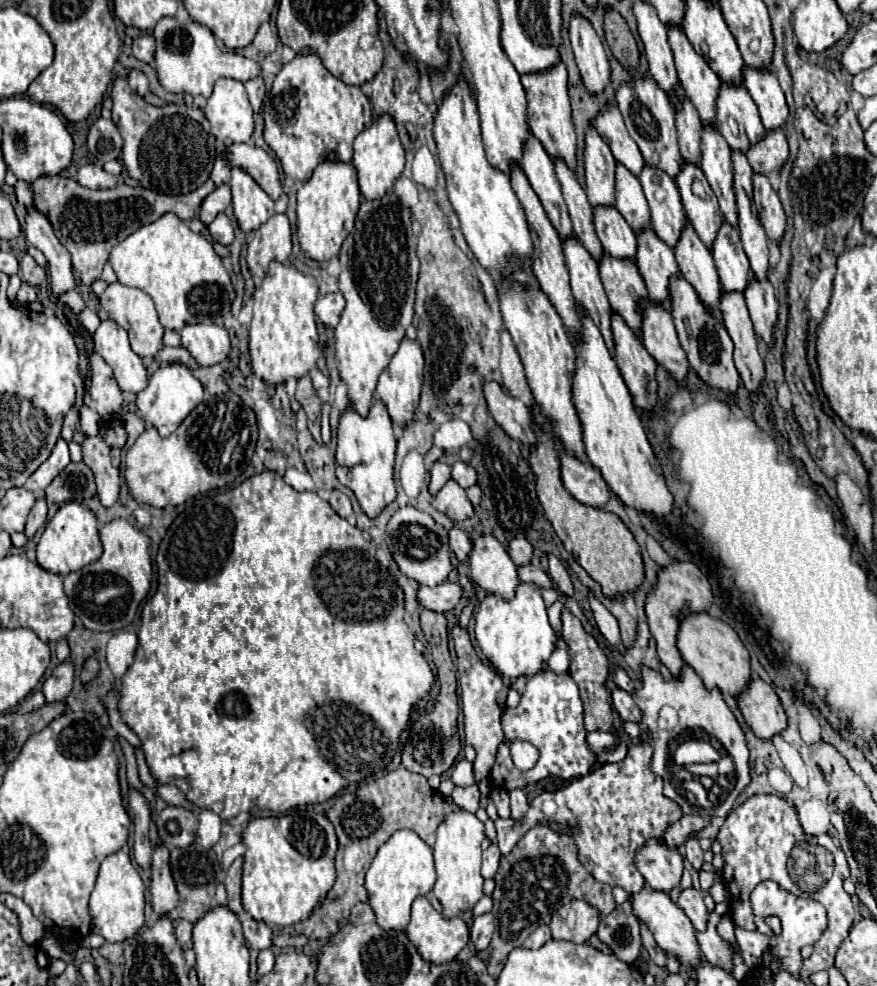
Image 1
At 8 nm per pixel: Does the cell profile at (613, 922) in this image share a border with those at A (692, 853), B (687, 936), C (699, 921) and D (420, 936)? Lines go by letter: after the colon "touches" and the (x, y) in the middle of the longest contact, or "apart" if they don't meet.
A: apart
B: touches (633, 912)
C: apart
D: apart

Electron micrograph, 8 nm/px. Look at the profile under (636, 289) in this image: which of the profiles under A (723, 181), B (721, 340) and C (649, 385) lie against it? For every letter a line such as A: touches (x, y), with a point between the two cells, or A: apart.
A: apart
B: apart
C: touches (626, 322)

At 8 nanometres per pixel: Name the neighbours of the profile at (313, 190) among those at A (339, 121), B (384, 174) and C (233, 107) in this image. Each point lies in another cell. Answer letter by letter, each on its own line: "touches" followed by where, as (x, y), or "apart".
A: touches (323, 161)
B: touches (357, 179)
C: apart

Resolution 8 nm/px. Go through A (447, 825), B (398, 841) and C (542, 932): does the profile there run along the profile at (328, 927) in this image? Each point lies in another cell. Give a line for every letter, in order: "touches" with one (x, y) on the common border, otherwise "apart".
A: touches (439, 823)
B: touches (382, 845)
C: apart

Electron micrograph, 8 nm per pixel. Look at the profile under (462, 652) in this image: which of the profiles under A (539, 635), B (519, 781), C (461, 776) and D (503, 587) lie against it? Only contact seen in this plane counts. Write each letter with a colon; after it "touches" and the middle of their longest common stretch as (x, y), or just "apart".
A: touches (476, 647)
B: touches (500, 744)
C: touches (473, 773)
D: apart

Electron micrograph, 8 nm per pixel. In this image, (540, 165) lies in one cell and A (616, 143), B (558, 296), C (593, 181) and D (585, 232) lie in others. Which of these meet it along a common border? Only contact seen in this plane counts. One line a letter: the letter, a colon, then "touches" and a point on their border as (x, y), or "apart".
A: apart
B: touches (540, 201)
C: apart
D: touches (562, 196)

